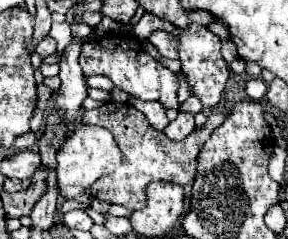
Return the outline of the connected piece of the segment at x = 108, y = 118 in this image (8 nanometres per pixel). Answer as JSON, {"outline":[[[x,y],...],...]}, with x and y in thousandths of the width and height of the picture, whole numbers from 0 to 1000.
{"outline":[[[368,427],[347,452],[299,460],[285,477],[285,519],[326,519],[326,527],[354,527],[382,544],[424,636],[424,711],[354,736],[340,762],[313,778],[313,812],[382,854],[403,845],[403,854],[444,862],[451,879],[493,879],[507,862],[507,787],[521,762],[569,753],[569,762],[604,762],[625,778],[660,770],[681,736],[681,653],[708,586],[736,561],[743,536],[757,536],[757,519],[785,502],[785,485],[792,477],[778,477],[771,460],[736,460],[722,485],[722,510],[701,536],[681,536],[674,552],[660,552],[646,586],[604,594],[604,586],[583,586],[569,552],[535,544],[521,510],[507,502],[507,485],[486,460],[472,460],[458,435]]]}

